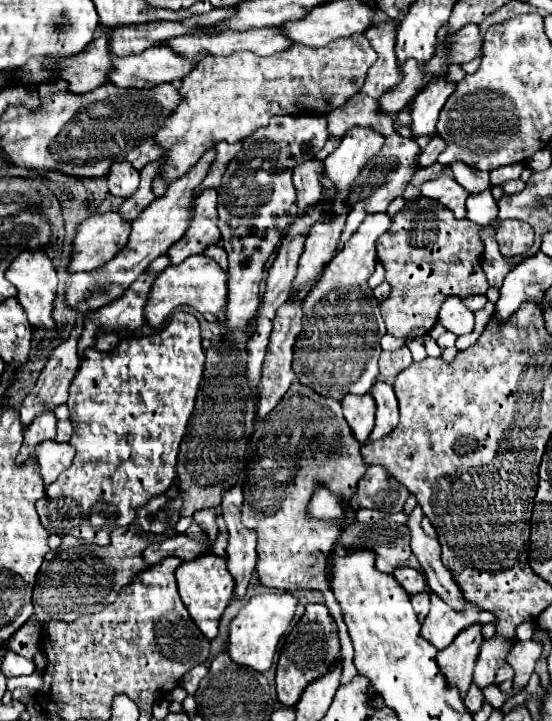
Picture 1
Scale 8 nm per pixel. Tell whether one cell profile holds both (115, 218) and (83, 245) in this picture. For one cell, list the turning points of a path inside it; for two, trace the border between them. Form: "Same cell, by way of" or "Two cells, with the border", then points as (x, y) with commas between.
Same cell, by way of (101, 237)

